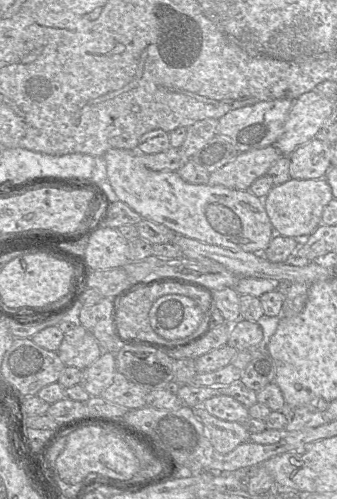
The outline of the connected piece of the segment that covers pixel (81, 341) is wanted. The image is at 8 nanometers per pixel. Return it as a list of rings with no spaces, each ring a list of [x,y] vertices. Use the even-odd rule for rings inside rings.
[[[79,325],[64,333],[57,353],[65,366],[85,369],[102,355],[102,348],[94,335]]]

